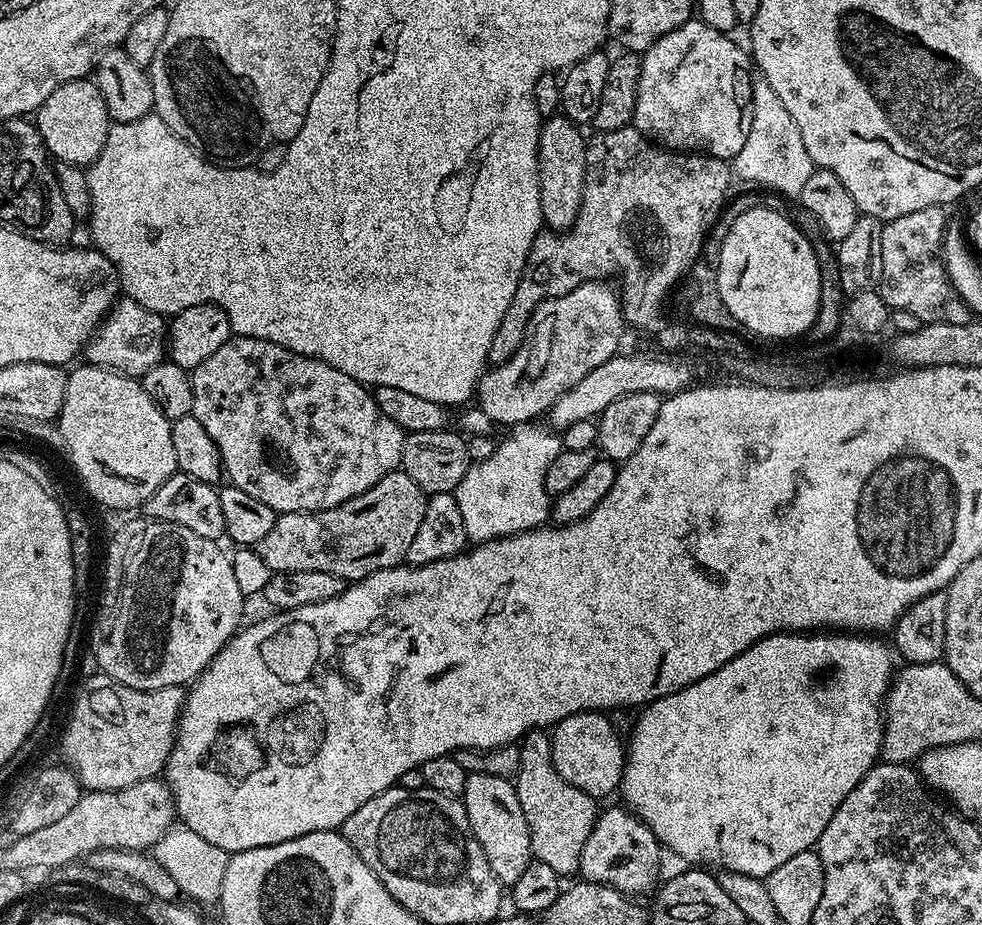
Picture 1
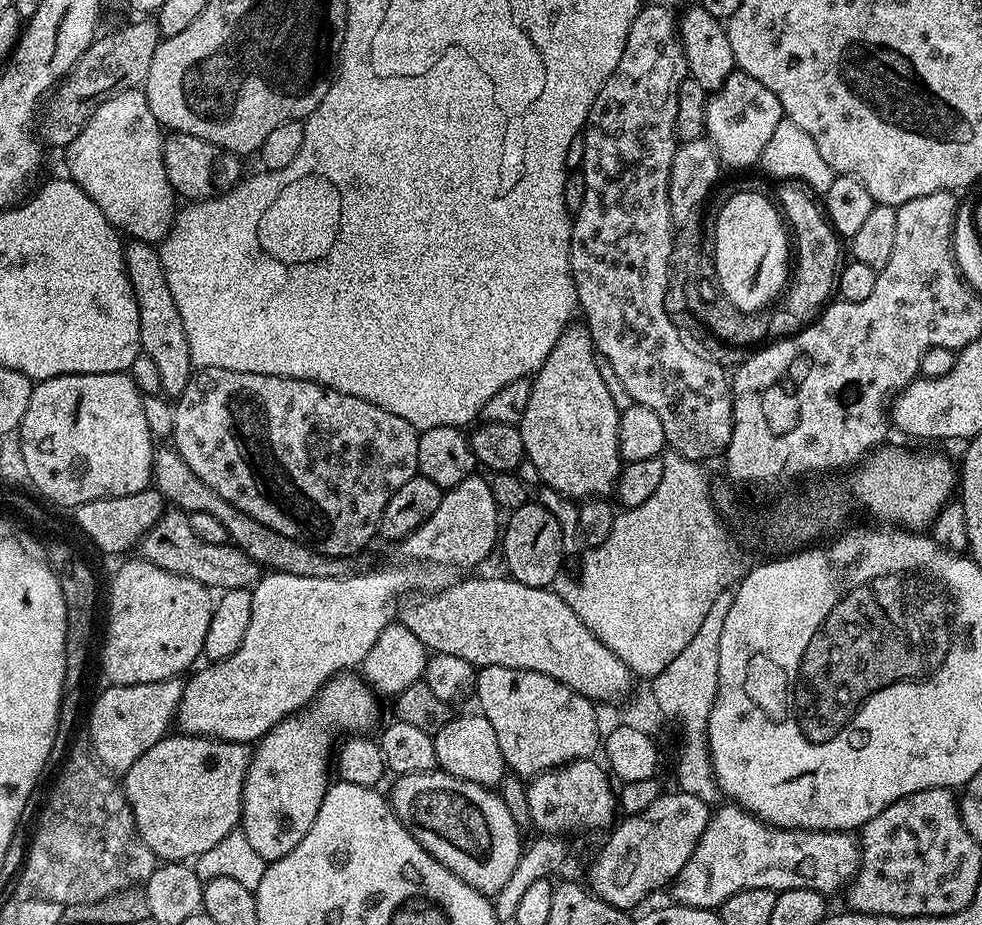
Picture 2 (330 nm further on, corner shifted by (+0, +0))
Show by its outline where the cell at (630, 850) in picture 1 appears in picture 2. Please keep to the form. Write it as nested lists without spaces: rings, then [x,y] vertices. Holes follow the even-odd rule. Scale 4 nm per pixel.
[[[596,758],[572,760],[541,776],[531,777],[526,784],[531,827],[537,828],[537,833],[549,836],[560,836],[564,832],[592,832],[595,828],[607,829],[618,816],[618,792],[615,787],[612,789],[612,784],[614,780],[607,767]]]

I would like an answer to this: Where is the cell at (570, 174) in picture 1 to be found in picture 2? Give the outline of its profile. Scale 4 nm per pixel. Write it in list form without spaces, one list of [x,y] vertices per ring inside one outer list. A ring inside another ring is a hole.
[[[569,324],[558,342],[554,342],[554,350],[550,350],[544,365],[534,373],[530,403],[526,405],[526,414],[522,414],[518,425],[527,463],[532,463],[533,470],[540,475],[539,483],[577,502],[607,497],[615,489],[622,467],[618,448],[618,426],[622,409],[616,405],[614,398],[610,398],[610,390],[606,390],[606,382],[599,373],[599,364],[587,324]]]

